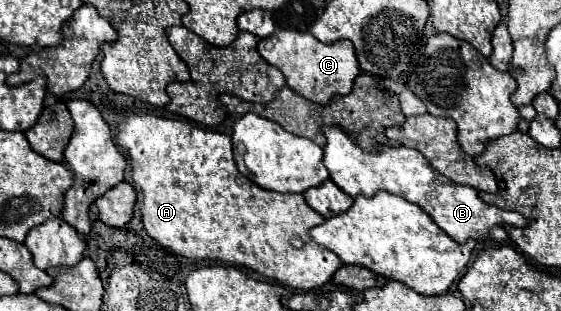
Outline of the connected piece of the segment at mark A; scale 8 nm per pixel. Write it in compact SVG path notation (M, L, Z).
M143 113L129 115L119 125L117 143L125 147L131 157L133 183L143 195L141 217L147 235L173 253L189 259L219 259L245 265L269 279L301 291L321 287L331 279L333 271L341 267L341 259L333 251L309 237L309 229L321 225L325 219L305 203L303 195L273 193L241 175L233 161L229 135L199 127L191 121Z

